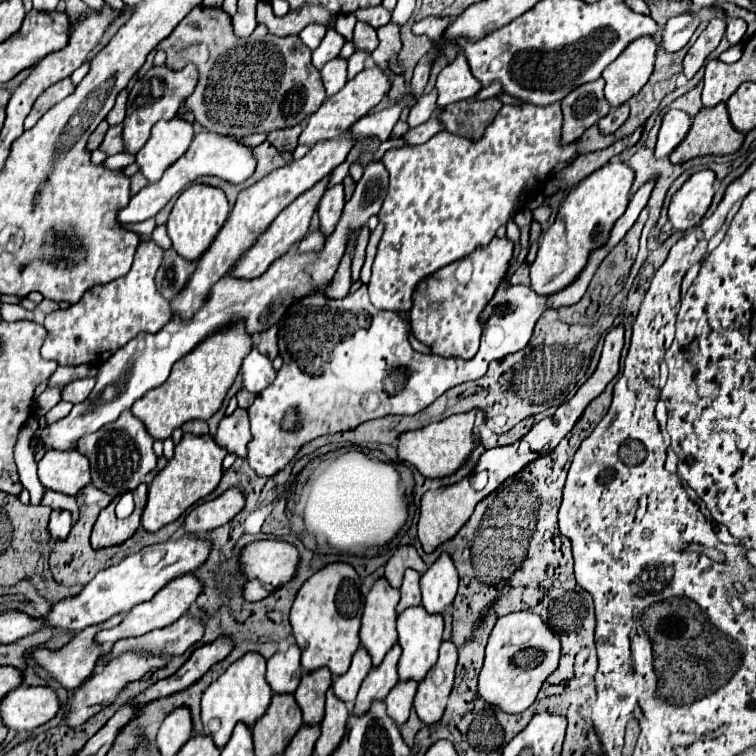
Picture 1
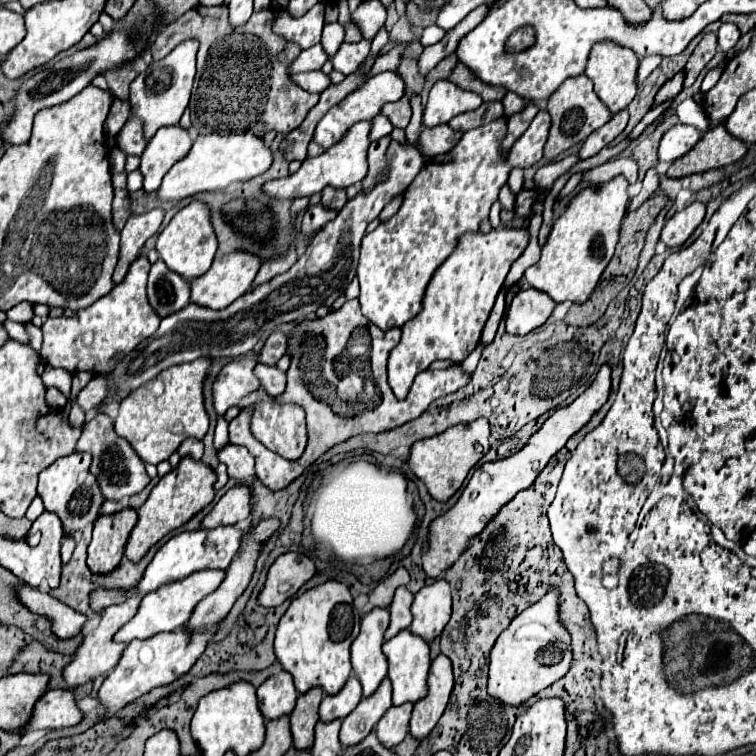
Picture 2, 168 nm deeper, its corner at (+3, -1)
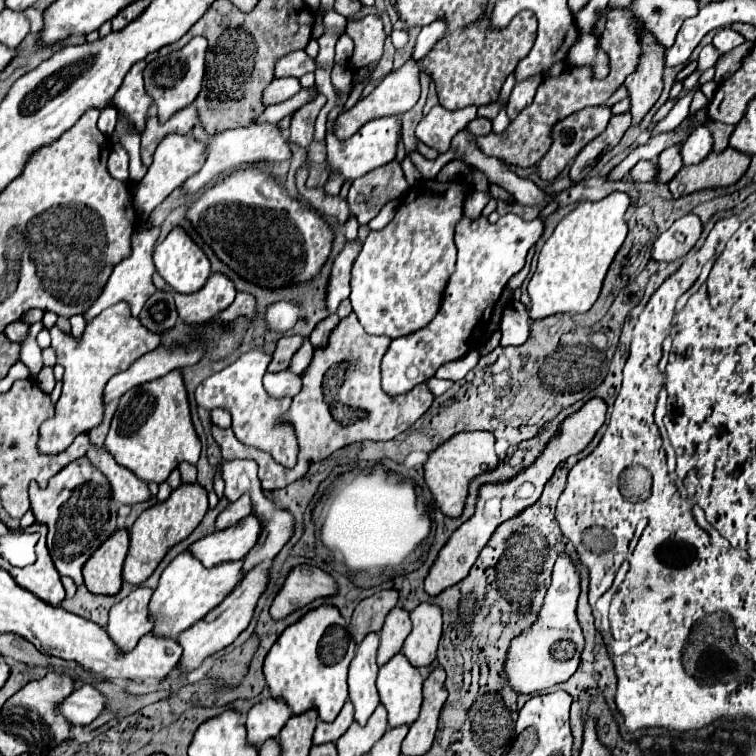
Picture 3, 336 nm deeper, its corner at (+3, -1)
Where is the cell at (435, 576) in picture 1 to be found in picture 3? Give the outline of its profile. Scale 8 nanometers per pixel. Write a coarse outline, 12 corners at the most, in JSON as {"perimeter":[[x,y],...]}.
{"perimeter":[[434,604],[410,612],[402,654],[414,668],[430,666],[442,634]]}

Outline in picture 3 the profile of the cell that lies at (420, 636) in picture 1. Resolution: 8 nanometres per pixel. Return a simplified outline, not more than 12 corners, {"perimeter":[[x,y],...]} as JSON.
{"perimeter":[[396,654],[378,672],[388,726],[412,726],[420,670]]}

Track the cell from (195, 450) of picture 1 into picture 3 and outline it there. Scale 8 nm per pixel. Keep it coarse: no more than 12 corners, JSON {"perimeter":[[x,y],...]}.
{"perimeter":[[180,484],[130,528],[124,580],[140,586],[206,510],[200,484]]}

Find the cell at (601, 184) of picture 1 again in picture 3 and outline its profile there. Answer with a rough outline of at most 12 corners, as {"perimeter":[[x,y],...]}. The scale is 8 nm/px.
{"perimeter":[[630,198],[562,218],[528,282],[530,320],[588,312]]}

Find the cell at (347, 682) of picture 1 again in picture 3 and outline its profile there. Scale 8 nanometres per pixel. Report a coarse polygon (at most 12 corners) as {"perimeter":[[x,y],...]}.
{"perimeter":[[344,704],[330,724],[318,722],[312,744],[336,742],[354,722],[354,706]]}

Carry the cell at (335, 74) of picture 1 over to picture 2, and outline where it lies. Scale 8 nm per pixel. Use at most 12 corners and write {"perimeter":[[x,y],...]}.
{"perimeter":[[322,70],[294,74],[308,92],[322,92],[332,84]]}

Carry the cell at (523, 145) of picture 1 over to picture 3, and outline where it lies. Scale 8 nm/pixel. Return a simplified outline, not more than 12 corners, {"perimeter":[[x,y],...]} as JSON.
{"perimeter":[[424,180],[352,268],[368,334],[440,310],[462,182]]}

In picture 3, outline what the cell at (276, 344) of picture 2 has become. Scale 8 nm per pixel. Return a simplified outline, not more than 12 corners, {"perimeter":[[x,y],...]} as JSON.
{"perimeter":[[302,336],[278,340],[268,372],[282,372],[302,346]]}

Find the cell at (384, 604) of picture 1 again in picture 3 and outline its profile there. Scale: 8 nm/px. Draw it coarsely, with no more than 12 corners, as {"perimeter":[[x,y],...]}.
{"perimeter":[[378,634],[356,648],[348,700],[360,726],[380,704],[376,690]]}

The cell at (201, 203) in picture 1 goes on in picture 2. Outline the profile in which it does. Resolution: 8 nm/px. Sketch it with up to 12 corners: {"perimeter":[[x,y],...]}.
{"perimeter":[[192,200],[156,240],[160,258],[186,280],[212,266],[212,210]]}

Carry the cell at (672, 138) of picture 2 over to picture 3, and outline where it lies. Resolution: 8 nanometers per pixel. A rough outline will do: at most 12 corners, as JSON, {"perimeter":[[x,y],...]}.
{"perimeter":[[696,128],[682,144],[684,164],[698,164],[712,152],[712,134]]}

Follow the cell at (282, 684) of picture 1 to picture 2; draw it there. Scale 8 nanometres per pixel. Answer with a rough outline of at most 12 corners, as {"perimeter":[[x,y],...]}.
{"perimeter":[[286,670],[258,688],[266,720],[290,714],[298,692]]}

